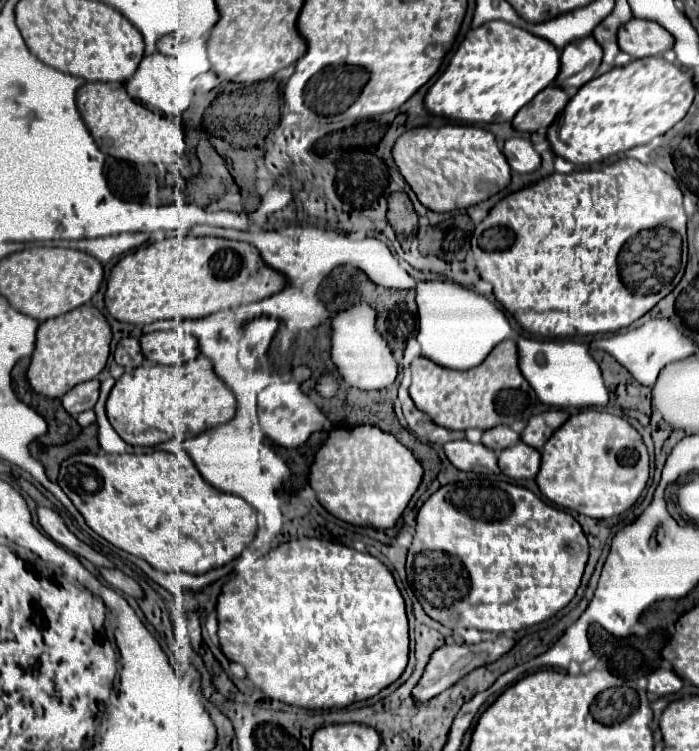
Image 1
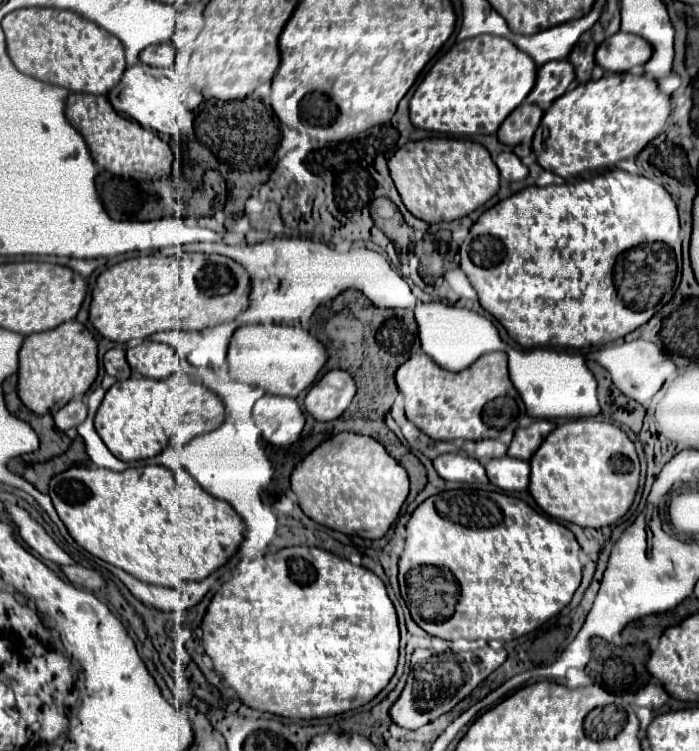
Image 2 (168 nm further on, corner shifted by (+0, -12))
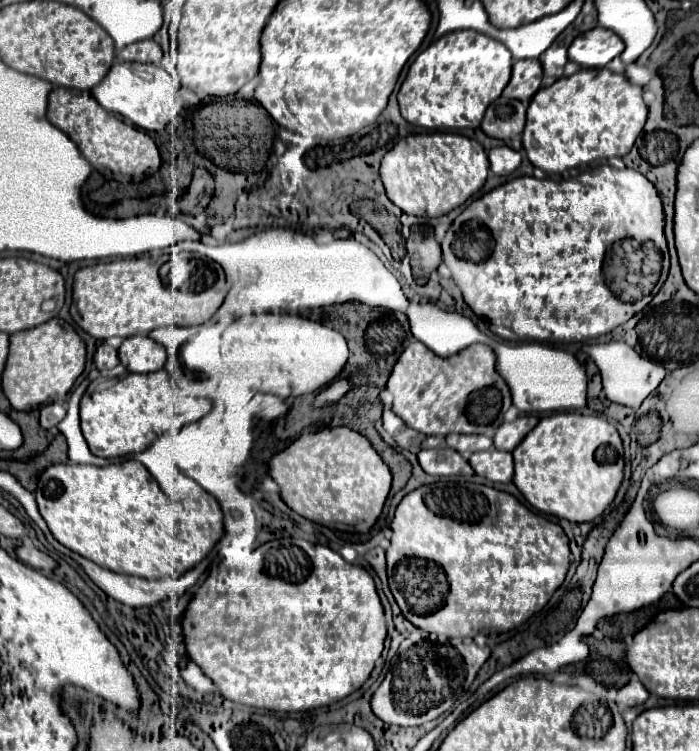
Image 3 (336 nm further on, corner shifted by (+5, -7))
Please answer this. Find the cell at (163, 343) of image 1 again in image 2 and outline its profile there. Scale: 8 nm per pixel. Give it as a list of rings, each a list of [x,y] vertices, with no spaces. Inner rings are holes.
[[[144,340],[126,350],[126,360],[132,370],[146,378],[168,378],[180,370],[180,358],[168,344]]]

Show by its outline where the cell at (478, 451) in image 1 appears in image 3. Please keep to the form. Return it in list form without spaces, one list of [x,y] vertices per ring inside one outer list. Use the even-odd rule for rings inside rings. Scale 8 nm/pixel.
[[[437,447],[437,449],[425,449],[417,455],[421,467],[429,475],[475,475],[471,465],[453,449],[449,447]]]

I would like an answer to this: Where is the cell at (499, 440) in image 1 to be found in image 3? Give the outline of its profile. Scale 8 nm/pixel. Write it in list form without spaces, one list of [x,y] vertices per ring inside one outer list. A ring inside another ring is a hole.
[[[451,433],[447,437],[447,445],[453,447],[455,451],[459,451],[461,455],[469,457],[475,451],[485,451],[493,447],[493,439],[485,437],[485,435],[459,435],[459,433]]]

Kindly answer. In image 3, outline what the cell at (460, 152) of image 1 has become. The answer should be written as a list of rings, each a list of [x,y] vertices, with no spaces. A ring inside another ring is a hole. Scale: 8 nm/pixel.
[[[435,131],[401,139],[381,161],[381,179],[387,197],[415,217],[441,217],[481,191],[489,175],[483,147],[459,133]]]

